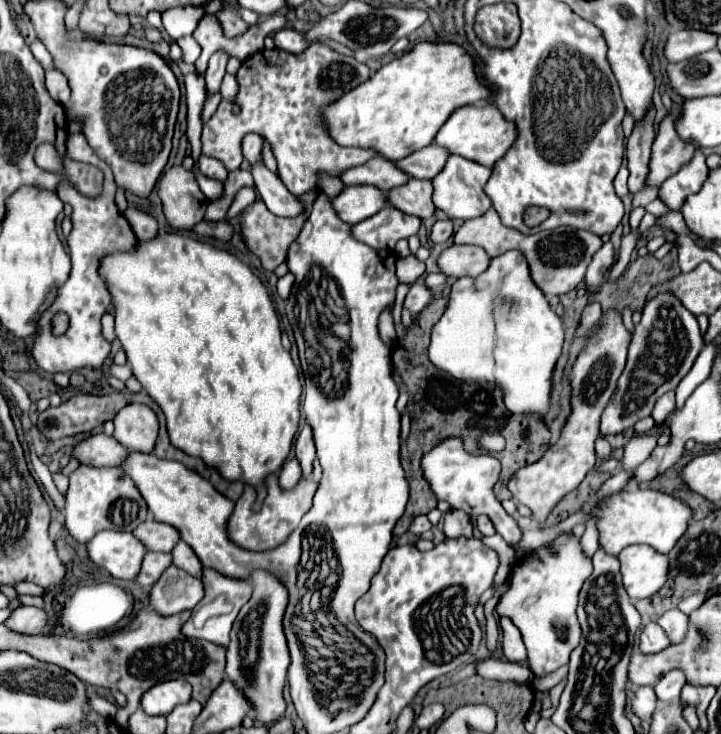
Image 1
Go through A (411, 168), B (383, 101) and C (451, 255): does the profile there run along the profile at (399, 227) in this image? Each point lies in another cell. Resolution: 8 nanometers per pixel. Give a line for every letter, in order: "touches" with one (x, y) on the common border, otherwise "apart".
A: apart
B: apart
C: apart

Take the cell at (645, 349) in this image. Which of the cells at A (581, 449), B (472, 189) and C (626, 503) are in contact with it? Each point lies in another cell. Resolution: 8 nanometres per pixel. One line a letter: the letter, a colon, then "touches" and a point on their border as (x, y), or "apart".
A: touches (616, 385)
B: apart
C: apart

